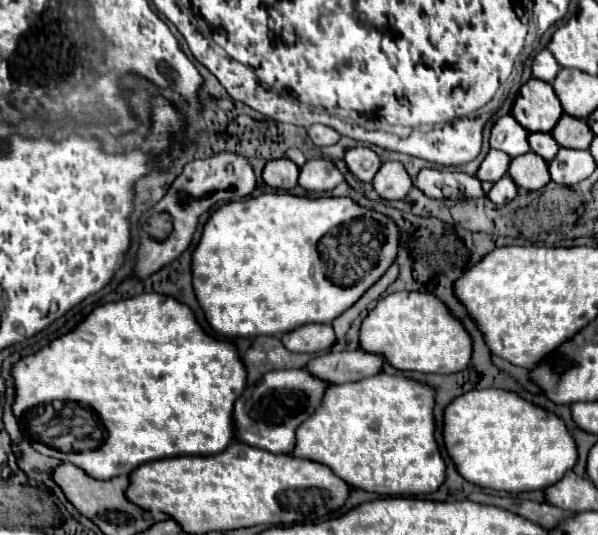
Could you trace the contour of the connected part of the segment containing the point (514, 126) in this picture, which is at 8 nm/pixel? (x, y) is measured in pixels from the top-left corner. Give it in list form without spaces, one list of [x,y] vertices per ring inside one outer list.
[[[507,114],[495,122],[495,126],[491,128],[489,142],[491,142],[491,148],[501,150],[501,152],[509,154],[511,158],[529,152],[527,130],[523,130],[523,126],[511,114]]]

